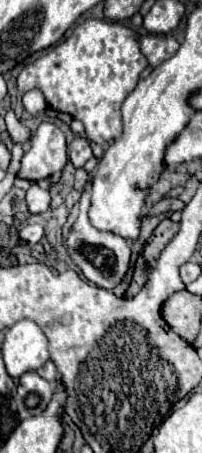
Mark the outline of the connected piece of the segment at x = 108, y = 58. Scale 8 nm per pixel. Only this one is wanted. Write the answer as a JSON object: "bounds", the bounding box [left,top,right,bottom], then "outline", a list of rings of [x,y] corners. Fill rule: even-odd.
{"bounds":[17,19,148,145],"outline":[[[87,19],[79,23],[65,41],[49,47],[33,63],[29,63],[17,77],[21,93],[39,89],[51,109],[69,113],[85,125],[87,139],[105,145],[111,139],[119,139],[121,105],[125,97],[135,89],[141,71],[148,61],[139,49],[139,33],[119,23]]]}

